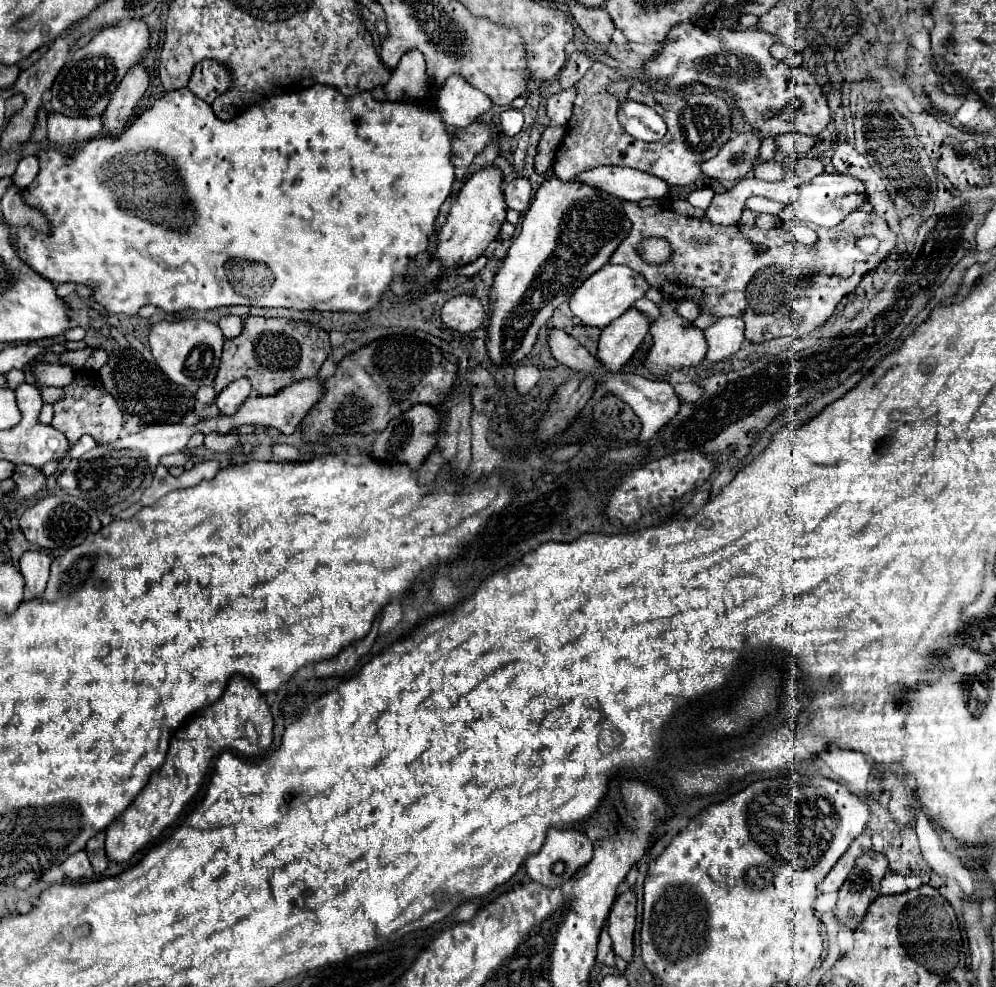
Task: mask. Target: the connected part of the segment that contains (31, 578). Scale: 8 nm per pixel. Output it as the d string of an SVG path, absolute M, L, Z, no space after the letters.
M24 552L22 554L20 572L22 572L26 588L32 592L32 596L44 594L50 564L52 564L52 558L46 552Z

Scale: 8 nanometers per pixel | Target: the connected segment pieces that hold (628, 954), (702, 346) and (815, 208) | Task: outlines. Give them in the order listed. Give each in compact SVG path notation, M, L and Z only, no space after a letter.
M626 890L620 894L610 910L608 932L612 936L614 954L622 956L626 962L632 960L632 934L636 928L636 894Z
M662 294L660 300L660 316L658 320L650 326L650 334L654 336L654 344L648 352L648 360L646 366L652 374L666 374L672 368L684 368L684 366L694 366L700 360L704 360L708 344L706 344L706 336L704 330L696 328L692 322L688 322L686 318L678 316L676 312L676 302L666 298L666 294Z
M822 172L816 178L812 178L810 182L802 184L798 190L798 196L786 204L780 212L782 220L804 220L804 222L812 222L818 226L836 226L840 224L850 212L858 210L862 204L868 202L866 196L866 186L862 180L858 180L852 174L840 174L840 172Z

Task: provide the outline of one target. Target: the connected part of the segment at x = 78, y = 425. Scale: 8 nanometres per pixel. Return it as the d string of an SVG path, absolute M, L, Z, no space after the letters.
M76 372L74 380L62 388L64 396L58 402L54 402L52 426L60 430L70 440L70 444L76 444L82 434L90 434L98 444L114 442L122 430L122 410L118 408L112 394L102 390L102 384L98 378L94 378L94 386L78 384L78 380L86 382L84 378L86 378L84 372Z

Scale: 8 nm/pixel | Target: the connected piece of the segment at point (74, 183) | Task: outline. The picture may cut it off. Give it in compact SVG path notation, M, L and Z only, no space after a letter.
M314 84L302 92L268 98L234 120L224 122L214 116L210 104L194 96L188 88L180 88L156 100L154 106L144 110L140 118L126 128L124 136L116 140L98 136L72 152L62 152L58 148L36 152L40 158L40 172L34 182L24 188L24 200L46 212L52 222L52 234L48 236L30 228L16 228L18 256L54 284L94 284L98 288L94 294L96 302L112 314L122 312L134 316L144 304L154 304L164 312L180 312L184 308L210 310L232 304L368 312L382 302L394 278L404 278L406 268L416 254L428 250L428 238L434 234L440 206L448 198L454 182L454 168L448 160L448 152L450 136L436 110L406 102L376 102L370 92L362 92L356 98L344 98L330 86Z

